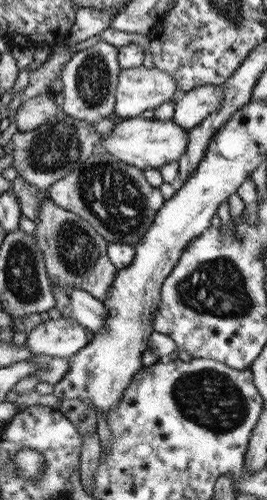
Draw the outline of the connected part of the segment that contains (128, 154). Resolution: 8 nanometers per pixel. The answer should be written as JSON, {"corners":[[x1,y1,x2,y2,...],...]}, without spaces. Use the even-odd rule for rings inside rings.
{"corners":[[122,118,114,123,114,128,106,135,102,135,101,145,105,147,111,157,114,156,124,165,136,167,142,171,159,170,160,166,177,159,185,152,187,130,170,120,156,120,140,118]]}

